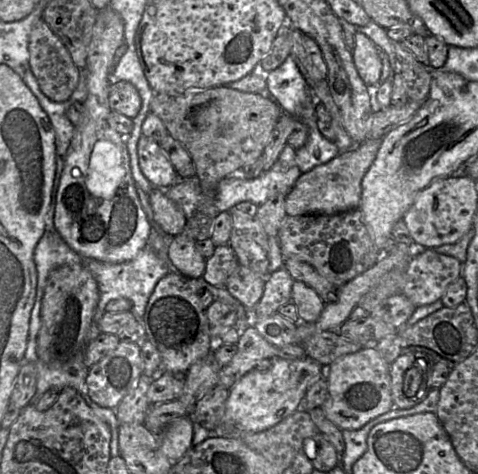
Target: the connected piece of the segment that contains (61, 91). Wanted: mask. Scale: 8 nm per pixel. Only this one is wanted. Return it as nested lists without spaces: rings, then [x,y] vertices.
[[[43,19],[34,24],[28,48],[30,68],[42,92],[54,102],[62,102],[69,99],[77,87],[80,70],[73,62],[68,49],[61,39]]]

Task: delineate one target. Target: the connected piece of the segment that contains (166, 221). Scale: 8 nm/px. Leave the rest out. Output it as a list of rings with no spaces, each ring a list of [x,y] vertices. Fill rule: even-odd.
[[[154,188],[149,193],[154,221],[165,233],[176,236],[185,230],[187,218],[181,207],[165,195],[164,190]]]

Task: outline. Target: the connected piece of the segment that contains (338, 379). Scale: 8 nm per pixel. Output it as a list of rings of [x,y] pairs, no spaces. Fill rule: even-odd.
[[[373,345],[334,360],[326,368],[326,380],[328,397],[321,408],[325,416],[342,430],[358,430],[394,407],[390,388],[390,364]]]

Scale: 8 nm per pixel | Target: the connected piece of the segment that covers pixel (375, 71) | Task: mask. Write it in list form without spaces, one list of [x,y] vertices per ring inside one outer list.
[[[359,31],[354,33],[354,41],[351,52],[356,70],[367,86],[374,86],[381,76],[381,50],[370,38]]]

